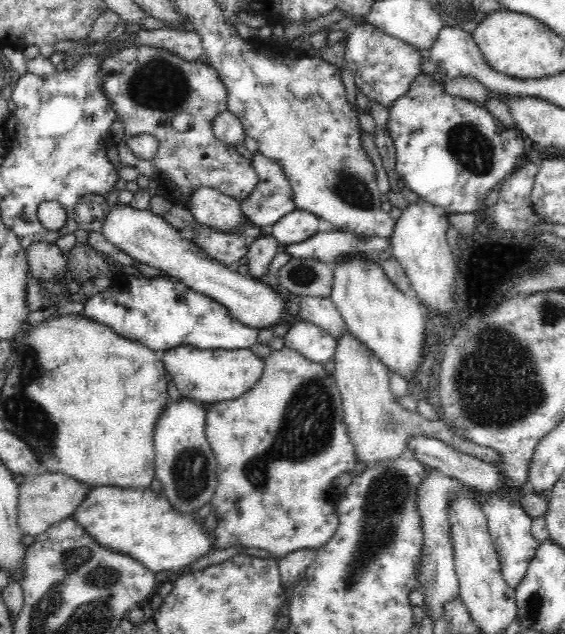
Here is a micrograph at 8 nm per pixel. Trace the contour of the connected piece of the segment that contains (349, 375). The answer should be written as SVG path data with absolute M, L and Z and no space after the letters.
M350 333L337 339L334 360L335 371L332 376L341 393L342 422L346 425L346 431L349 432L350 442L354 447L355 470L360 466L406 456L409 441L418 436L433 437L450 443L456 450L494 465L498 461L497 451L462 440L458 434L450 432L442 419L431 422L421 414L402 407L390 391L388 368L376 358L366 344L358 341Z

